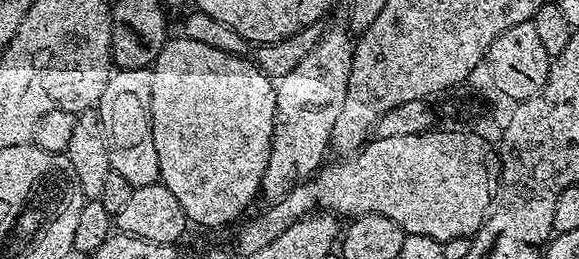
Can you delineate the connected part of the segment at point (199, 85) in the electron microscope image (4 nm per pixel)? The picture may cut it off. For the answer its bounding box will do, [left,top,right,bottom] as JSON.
[150,37,276,227]

